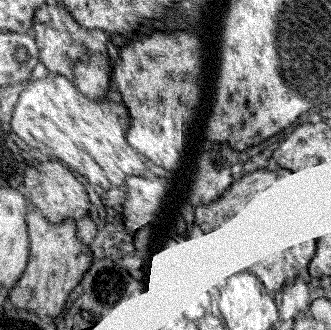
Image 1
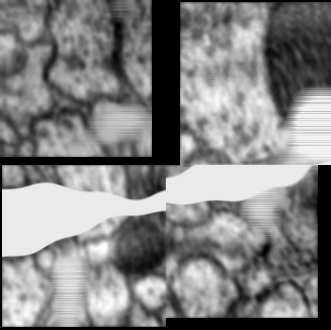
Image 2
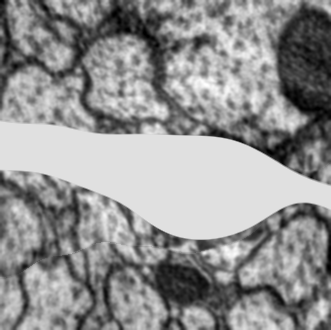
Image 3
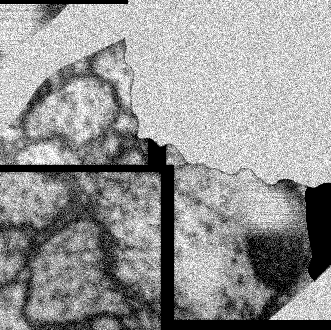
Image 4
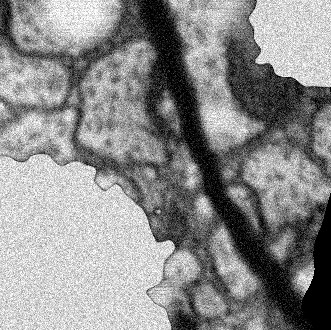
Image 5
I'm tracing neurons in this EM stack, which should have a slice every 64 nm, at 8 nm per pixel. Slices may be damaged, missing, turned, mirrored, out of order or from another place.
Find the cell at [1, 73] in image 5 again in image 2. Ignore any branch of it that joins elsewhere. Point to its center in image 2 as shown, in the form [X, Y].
[11, 5]

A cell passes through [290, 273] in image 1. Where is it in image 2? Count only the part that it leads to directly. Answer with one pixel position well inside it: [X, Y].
[230, 240]

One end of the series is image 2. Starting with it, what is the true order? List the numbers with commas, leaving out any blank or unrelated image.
2, 1, 3, 4, 5

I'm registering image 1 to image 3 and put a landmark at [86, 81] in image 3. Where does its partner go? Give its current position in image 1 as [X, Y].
[128, 115]

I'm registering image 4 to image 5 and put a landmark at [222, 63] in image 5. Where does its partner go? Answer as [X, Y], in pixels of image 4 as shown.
[244, 243]

